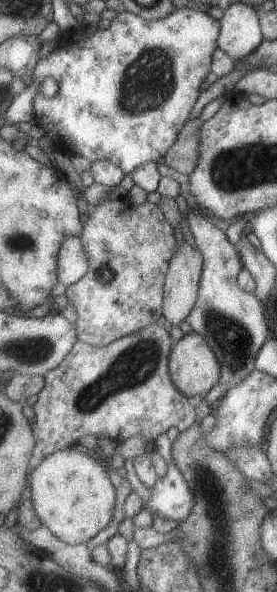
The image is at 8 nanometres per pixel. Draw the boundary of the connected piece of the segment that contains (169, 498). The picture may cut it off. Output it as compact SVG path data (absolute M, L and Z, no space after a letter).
M166 433L160 434L154 441L154 451L159 453L166 459L168 465L168 472L162 479L157 479L157 482L152 486L145 486L136 475L135 466L133 463L134 458L128 458L124 461L124 466L127 471L127 480L131 484L131 489L136 491L141 497L144 509L151 512L154 518L163 517L164 521L173 519L174 521L183 521L191 513L195 504L194 490L187 484L182 472L173 464L171 457L172 442Z

